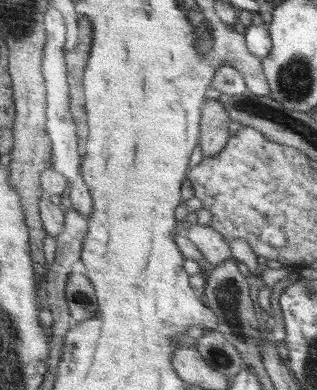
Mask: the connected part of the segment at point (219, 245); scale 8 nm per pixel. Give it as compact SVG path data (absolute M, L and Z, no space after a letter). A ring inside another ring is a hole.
M200 224L187 226L186 237L195 243L195 246L203 254L203 258L216 267L225 261L231 259L232 252L225 239L210 226L200 226Z

